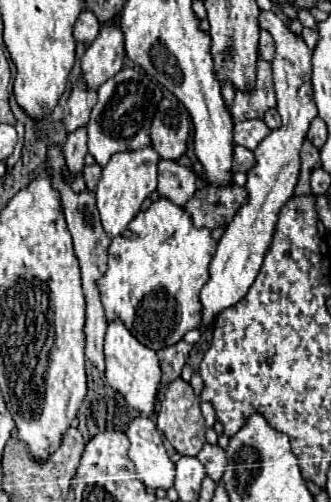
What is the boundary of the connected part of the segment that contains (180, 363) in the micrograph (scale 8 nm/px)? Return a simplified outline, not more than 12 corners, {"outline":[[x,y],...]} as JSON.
{"outline":[[186,341],[156,351],[162,387],[180,377],[192,347]]}

